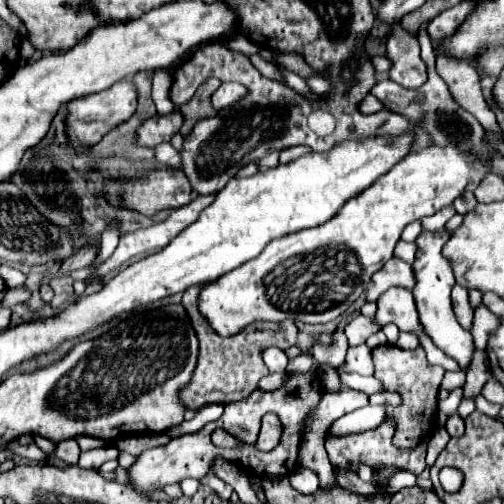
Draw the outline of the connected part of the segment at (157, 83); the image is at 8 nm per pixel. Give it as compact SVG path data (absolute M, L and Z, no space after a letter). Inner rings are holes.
M157 70L153 73L151 96L159 115L170 113L174 109L174 105L169 99L171 85L172 78L165 70Z

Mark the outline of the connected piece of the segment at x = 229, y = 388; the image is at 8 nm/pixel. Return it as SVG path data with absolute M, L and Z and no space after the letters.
M199 287L187 289L181 299L181 305L185 307L199 339L199 361L195 367L195 375L191 383L187 385L187 391L183 391L183 403L187 409L193 409L193 411L211 403L227 405L231 401L239 401L247 397L251 391L257 389L259 379L267 375L267 367L263 365L261 353L273 345L279 349L289 349L295 345L295 339L297 339L297 327L293 321L253 323L251 327L245 327L233 339L223 339L215 335L215 331L211 331L203 315L199 315L199 309L195 307L195 295L199 295Z

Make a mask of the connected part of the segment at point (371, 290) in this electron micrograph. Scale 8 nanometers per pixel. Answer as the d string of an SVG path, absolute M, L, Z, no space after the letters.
M391 257L373 277L365 291L367 301L377 301L387 289L391 287L403 287L413 289L415 287L415 271L409 263L405 263L399 257Z

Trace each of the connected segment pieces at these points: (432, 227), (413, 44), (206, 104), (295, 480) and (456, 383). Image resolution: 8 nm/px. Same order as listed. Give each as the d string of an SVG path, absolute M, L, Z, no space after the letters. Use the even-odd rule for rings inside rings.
M449 205L449 207L443 207L439 209L435 215L429 215L429 217L423 217L421 219L421 227L423 231L441 231L443 225L455 215L455 207Z
M399 23L393 25L387 41L387 57L393 61L389 77L401 87L417 89L427 81L427 65L419 55L419 41L417 37L407 35Z
M207 79L207 81L199 87L199 91L193 95L193 99L191 99L189 103L185 103L185 105L181 106L180 111L185 115L185 123L181 126L179 133L183 135L183 137L191 133L191 129L193 129L193 125L195 125L197 121L201 121L201 119L213 115L213 107L211 107L209 97L211 97L211 93L213 93L219 85L221 85L219 79Z
M293 469L289 481L299 493L315 493L319 489L319 475L311 469Z
M455 371L455 373L445 373L443 383L441 383L441 389L453 391L453 389L463 387L463 385L465 385L465 373L463 371Z

